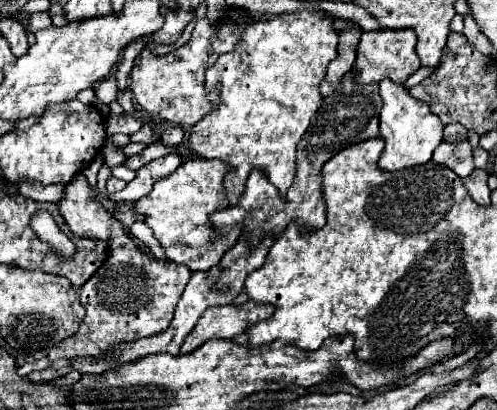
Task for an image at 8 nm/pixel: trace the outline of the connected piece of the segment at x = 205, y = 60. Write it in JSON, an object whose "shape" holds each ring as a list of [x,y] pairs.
{"shape":[[[205,17],[197,21],[191,41],[175,49],[173,53],[155,55],[147,49],[141,51],[131,71],[131,93],[135,95],[137,103],[153,117],[181,125],[185,129],[193,127],[197,121],[201,121],[201,117],[205,117],[213,109],[205,91],[205,71],[217,61],[219,55],[229,53],[237,45],[243,27],[245,23],[235,25],[231,21],[219,21],[211,25]]]}

